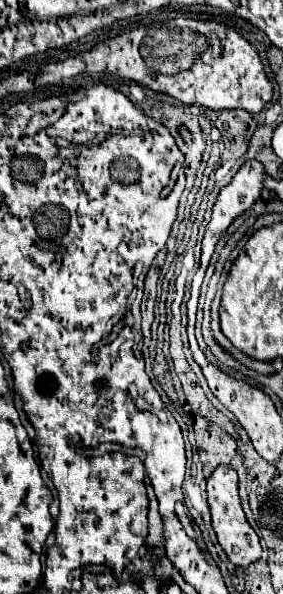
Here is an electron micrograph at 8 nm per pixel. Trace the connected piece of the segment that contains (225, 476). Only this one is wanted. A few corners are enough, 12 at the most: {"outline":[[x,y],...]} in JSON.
{"outline":[[237,472],[207,478],[211,526],[229,562],[249,566],[261,544],[237,492]]}

